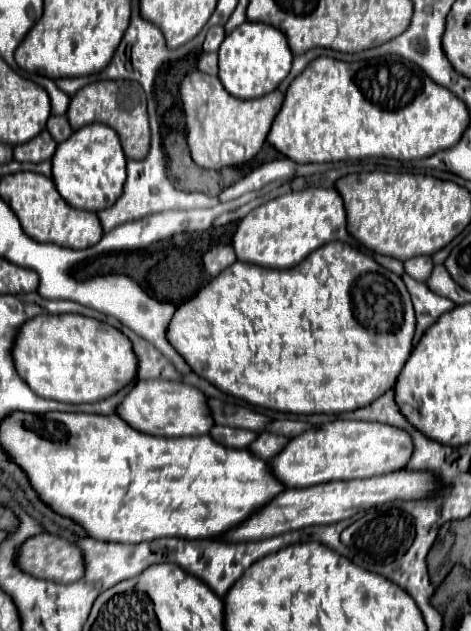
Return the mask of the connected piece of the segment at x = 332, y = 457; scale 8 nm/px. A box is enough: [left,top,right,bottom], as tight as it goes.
[270,421,414,487]

